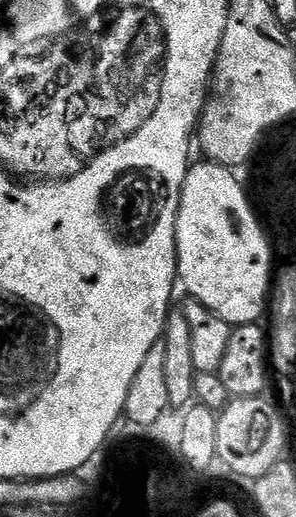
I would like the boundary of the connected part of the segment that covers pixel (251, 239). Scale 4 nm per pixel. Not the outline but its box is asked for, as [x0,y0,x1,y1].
[176,164,274,325]

